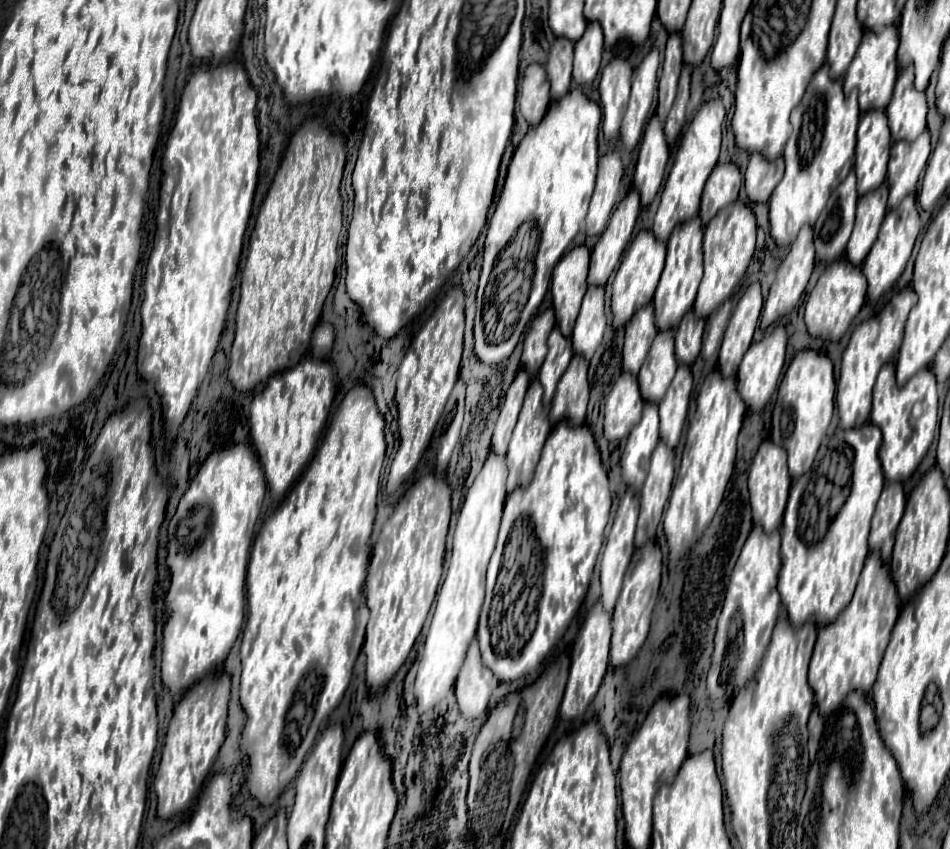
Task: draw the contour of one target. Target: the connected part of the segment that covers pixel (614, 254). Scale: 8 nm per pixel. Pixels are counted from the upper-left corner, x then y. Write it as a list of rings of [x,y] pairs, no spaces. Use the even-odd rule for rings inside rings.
[[[632,189],[610,217],[610,227],[602,233],[590,255],[588,285],[606,285],[610,273],[618,267],[622,253],[632,237],[640,213],[640,195]]]

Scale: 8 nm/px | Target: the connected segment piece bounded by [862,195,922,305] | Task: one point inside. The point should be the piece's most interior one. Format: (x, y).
(887, 259)

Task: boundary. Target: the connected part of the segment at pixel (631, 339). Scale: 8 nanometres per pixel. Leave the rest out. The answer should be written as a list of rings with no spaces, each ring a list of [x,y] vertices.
[[[646,305],[626,325],[626,341],[624,341],[624,351],[622,351],[624,355],[622,367],[626,373],[638,375],[656,333],[658,333],[658,327],[654,323],[654,309],[652,305]]]

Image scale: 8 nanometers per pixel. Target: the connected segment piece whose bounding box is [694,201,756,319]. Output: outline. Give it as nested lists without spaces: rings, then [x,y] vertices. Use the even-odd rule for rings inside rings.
[[[740,201],[730,205],[726,213],[720,213],[724,217],[722,225],[708,225],[704,233],[704,277],[698,289],[698,297],[694,303],[694,313],[702,319],[706,319],[714,309],[726,301],[734,289],[742,283],[742,277],[746,275],[746,269],[752,261],[754,249],[756,249],[756,219],[754,213]]]

